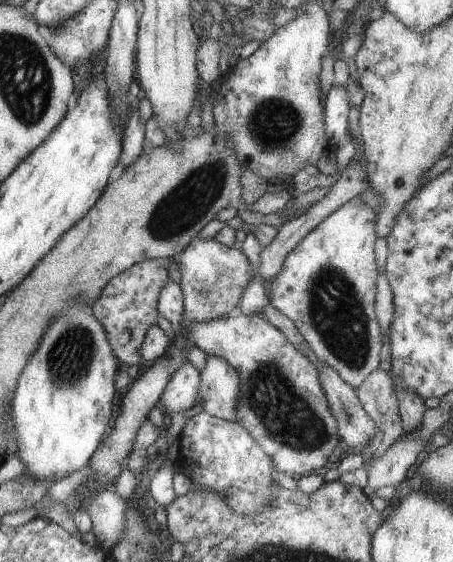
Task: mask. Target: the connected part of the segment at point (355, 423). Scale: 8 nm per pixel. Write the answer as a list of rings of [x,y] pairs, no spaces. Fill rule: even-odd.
[[[325,364],[319,369],[319,377],[331,415],[337,419],[339,435],[345,441],[344,445],[348,451],[360,452],[360,449],[370,445],[369,441],[377,433],[373,419],[363,409],[354,388],[343,381],[335,369]]]

